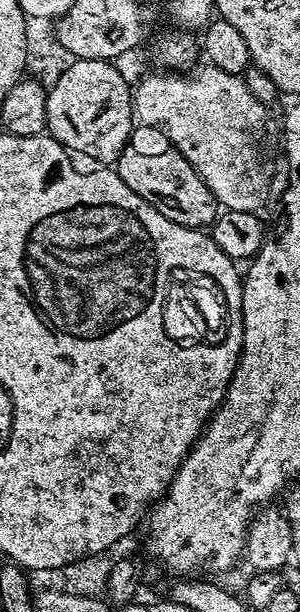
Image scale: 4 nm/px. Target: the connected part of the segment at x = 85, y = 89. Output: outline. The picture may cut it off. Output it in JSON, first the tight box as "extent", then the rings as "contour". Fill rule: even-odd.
{"extent":[46,58,133,164],"contour":[[[76,58],[61,80],[47,92],[46,133],[69,152],[84,154],[95,164],[118,163],[133,129],[133,86],[114,61]]]}

